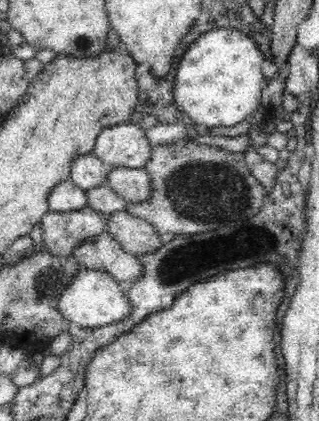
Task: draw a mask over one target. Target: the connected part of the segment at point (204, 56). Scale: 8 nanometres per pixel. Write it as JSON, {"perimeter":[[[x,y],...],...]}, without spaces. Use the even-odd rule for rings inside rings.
{"perimeter":[[[212,29],[195,39],[187,50],[179,53],[176,74],[172,88],[174,103],[183,110],[192,123],[201,129],[212,127],[232,127],[244,119],[248,119],[260,105],[261,91],[265,84],[262,74],[262,61],[265,54],[258,47],[254,38],[248,37],[238,29]]]}

